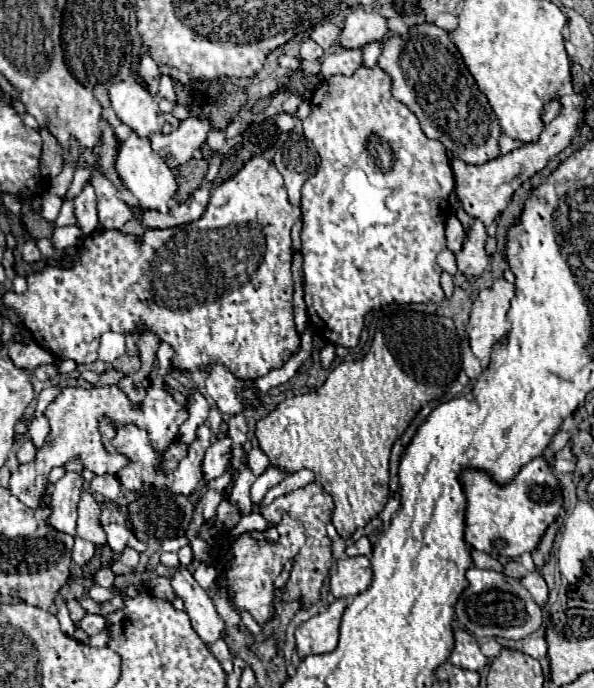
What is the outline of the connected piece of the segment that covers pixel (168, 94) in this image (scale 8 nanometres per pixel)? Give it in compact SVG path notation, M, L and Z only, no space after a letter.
M162 76L162 78L160 78L160 90L158 90L158 96L166 98L166 100L170 100L170 102L176 102L176 94L174 94L170 76Z

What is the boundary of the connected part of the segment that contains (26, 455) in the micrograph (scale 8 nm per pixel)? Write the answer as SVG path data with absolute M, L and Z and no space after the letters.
M26 440L26 442L20 446L20 450L16 452L16 460L18 460L18 464L32 462L32 460L34 460L34 456L36 456L36 448L34 448L32 440Z

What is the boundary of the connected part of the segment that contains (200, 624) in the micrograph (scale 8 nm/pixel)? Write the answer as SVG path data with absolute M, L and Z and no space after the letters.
M186 568L176 570L172 576L172 586L176 596L184 600L184 610L190 616L194 632L200 636L200 640L210 648L216 640L226 636L226 624L222 616L218 614L212 598L206 590L198 586L198 582L192 578L192 574Z

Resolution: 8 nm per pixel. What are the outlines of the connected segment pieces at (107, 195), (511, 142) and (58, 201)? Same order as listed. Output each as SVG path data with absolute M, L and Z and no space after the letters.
M102 170L94 172L90 184L96 190L98 216L104 230L120 230L128 220L132 220L132 208L118 198L116 186L104 176Z
M506 134L500 136L500 152L502 154L508 154L508 152L512 152L516 148L522 148L522 146L524 146L524 142L520 142L520 140L514 140L514 138L506 136Z
M46 194L42 200L42 218L48 222L54 222L60 212L60 206L62 206L62 198L58 198L54 194Z

